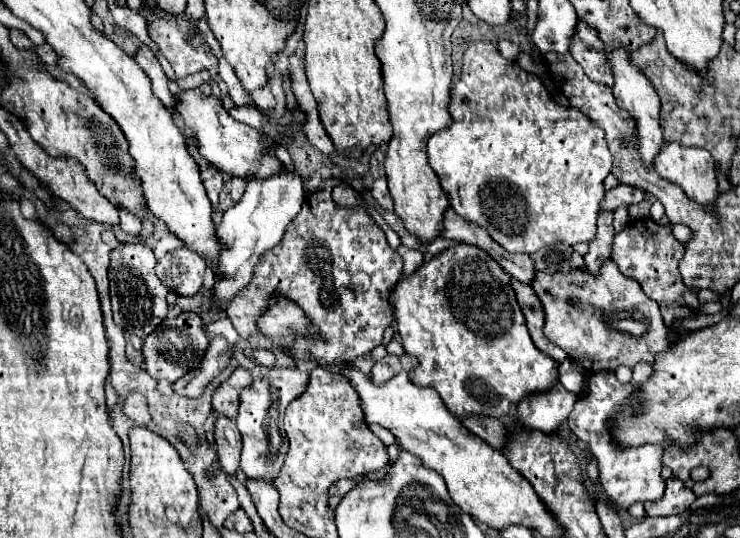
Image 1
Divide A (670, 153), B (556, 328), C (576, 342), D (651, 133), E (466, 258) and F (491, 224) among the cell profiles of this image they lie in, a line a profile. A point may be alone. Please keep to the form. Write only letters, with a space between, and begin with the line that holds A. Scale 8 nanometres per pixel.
A
B C
D
E
F

